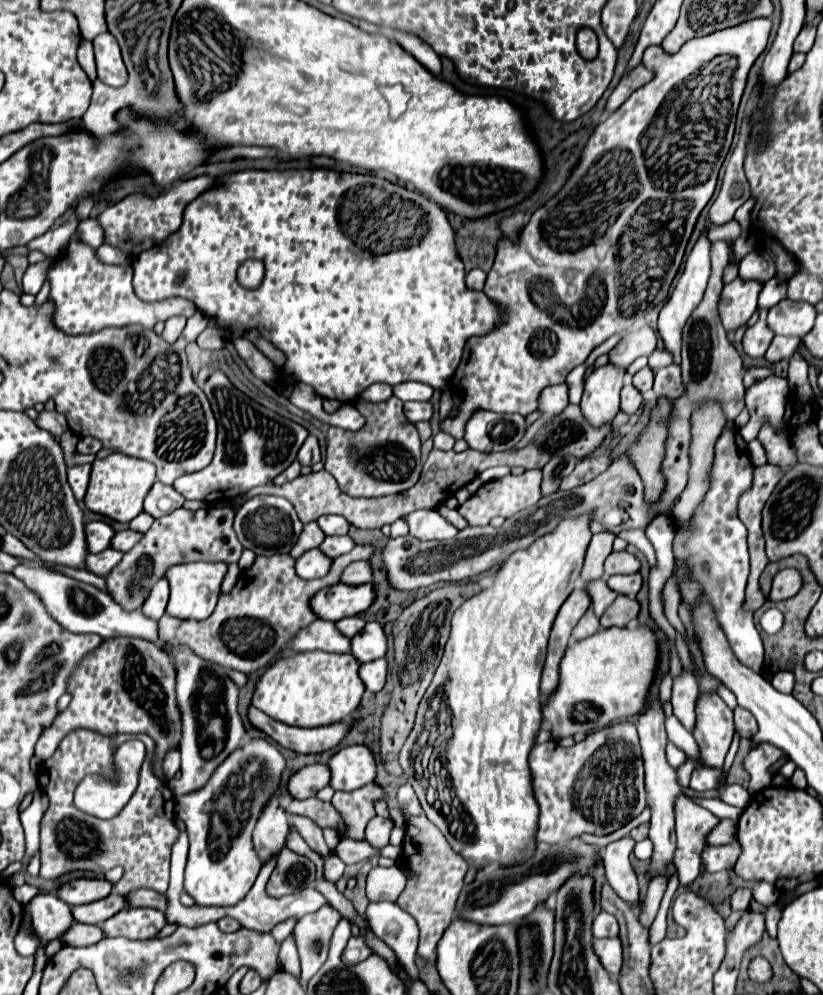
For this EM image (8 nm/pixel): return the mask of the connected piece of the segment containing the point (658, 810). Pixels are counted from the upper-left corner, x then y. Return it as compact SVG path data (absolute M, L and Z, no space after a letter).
M652 700L648 708L638 716L636 728L640 734L640 746L642 746L642 760L644 760L644 784L646 784L646 798L648 808L652 812L650 816L650 840L654 842L654 854L652 854L652 872L650 876L664 874L664 864L672 862L674 856L674 802L684 792L678 784L674 768L668 764L664 748L668 744L666 730L664 730L664 712L658 704L658 700Z

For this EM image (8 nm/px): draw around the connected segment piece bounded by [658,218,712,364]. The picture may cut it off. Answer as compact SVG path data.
M706 218L704 230L702 230L700 238L696 240L692 252L688 254L688 260L686 260L686 264L684 264L684 270L682 270L682 274L680 274L676 286L672 288L668 302L664 304L664 308L660 310L660 316L658 316L658 336L660 336L662 342L664 342L664 350L672 354L674 364L678 364L678 360L680 360L682 328L686 326L688 318L692 316L692 312L694 312L696 306L700 304L700 300L702 300L702 296L704 296L704 290L706 290L706 286L708 286L710 272L712 272L712 268L710 268L710 246L712 246L712 242L708 240L708 230L710 230L710 226L712 226L712 222L710 222L710 218Z

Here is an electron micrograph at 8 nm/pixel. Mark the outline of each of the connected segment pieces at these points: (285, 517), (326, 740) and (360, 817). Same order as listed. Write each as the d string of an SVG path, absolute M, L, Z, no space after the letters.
M262 494L262 496L252 496L240 506L234 518L234 530L244 548L250 548L254 554L272 556L272 554L290 552L290 548L294 546L294 542L302 532L302 522L298 520L296 510L288 500L280 496Z
M250 708L248 718L256 728L266 732L274 742L278 742L280 746L294 750L298 754L318 754L318 752L336 748L354 726L354 720L350 718L344 722L330 724L330 726L294 728L294 726L282 724L278 720L272 720L270 716L266 716L264 712L258 712L254 708Z
M376 782L366 784L364 788L350 790L350 792L334 792L332 796L332 806L340 814L344 822L344 838L352 840L362 840L364 828L370 818L376 816L374 802L376 800L388 800L386 792L382 786Z

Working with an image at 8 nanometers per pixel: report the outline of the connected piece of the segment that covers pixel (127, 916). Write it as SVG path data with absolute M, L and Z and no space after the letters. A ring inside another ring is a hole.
M124 908L118 916L106 920L106 936L124 936L130 940L156 938L166 926L166 916L154 908Z

